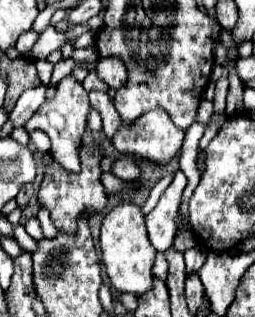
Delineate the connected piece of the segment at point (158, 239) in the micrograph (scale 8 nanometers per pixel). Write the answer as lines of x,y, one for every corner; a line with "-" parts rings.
176,171
174,181
162,193
158,205
146,215
148,239
158,251
166,251
178,233
176,211
178,211
184,187
186,187
186,175
182,171

